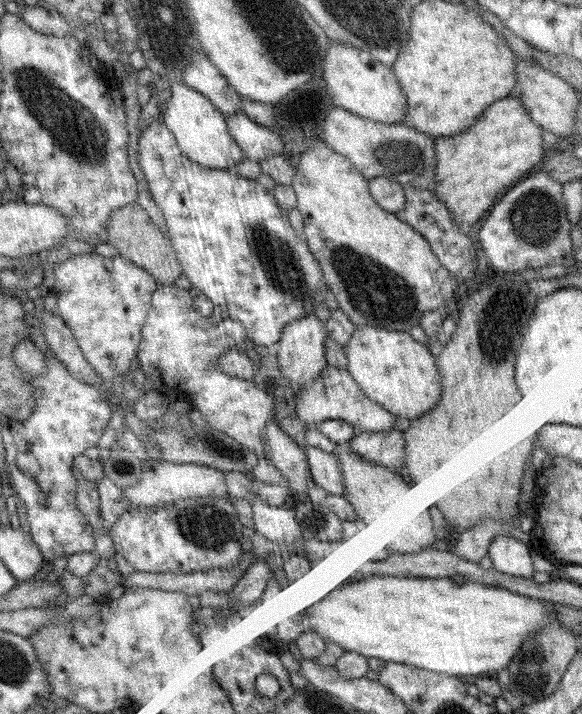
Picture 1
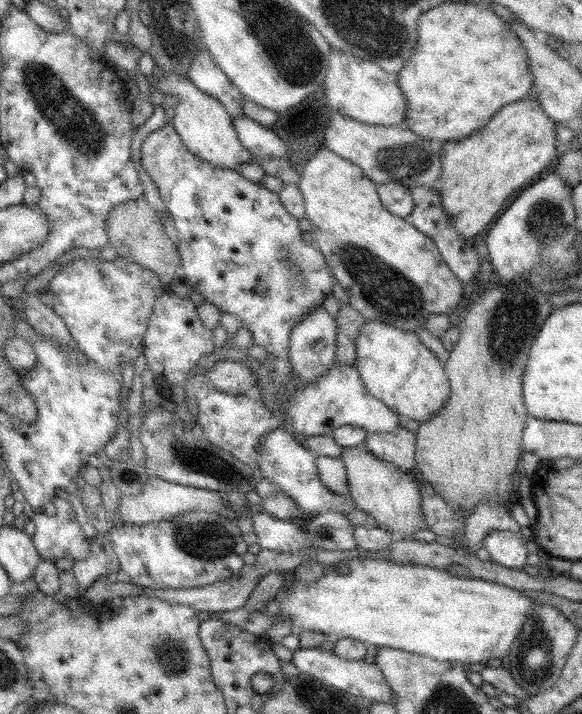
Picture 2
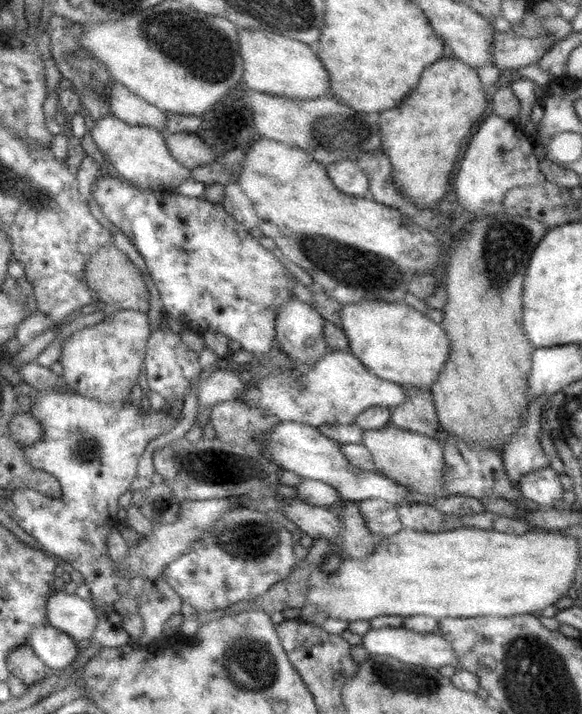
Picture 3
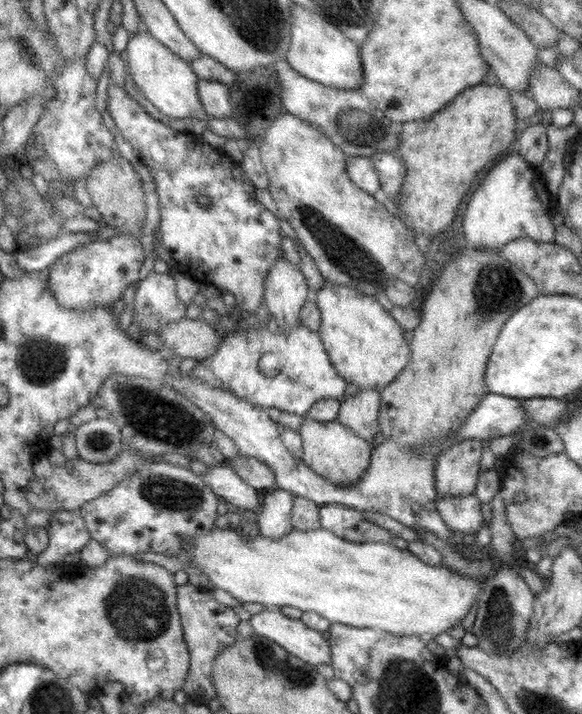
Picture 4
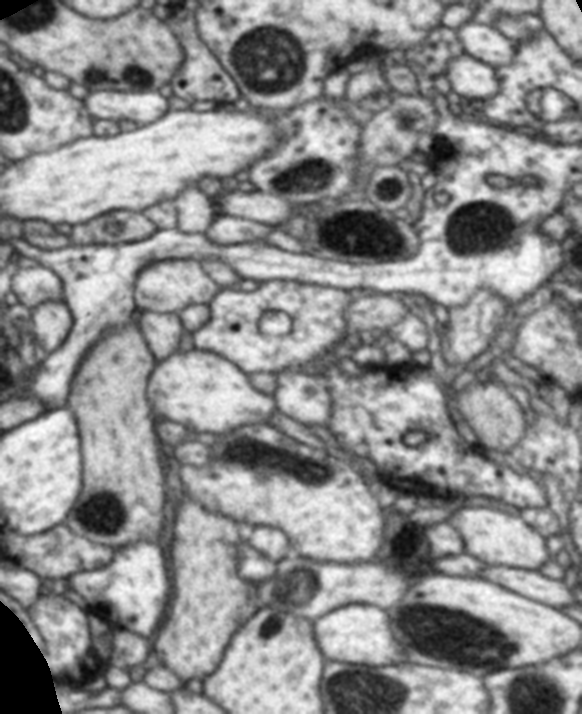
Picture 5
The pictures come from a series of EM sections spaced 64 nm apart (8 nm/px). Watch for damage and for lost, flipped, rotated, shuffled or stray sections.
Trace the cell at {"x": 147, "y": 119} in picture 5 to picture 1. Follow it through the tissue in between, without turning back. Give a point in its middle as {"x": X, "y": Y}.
{"x": 362, "y": 694}

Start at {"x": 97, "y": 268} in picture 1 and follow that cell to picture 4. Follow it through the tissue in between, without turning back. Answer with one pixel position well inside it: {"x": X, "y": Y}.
{"x": 93, "y": 274}

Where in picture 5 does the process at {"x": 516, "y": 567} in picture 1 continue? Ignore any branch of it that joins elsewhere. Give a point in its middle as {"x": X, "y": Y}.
{"x": 32, "y": 285}

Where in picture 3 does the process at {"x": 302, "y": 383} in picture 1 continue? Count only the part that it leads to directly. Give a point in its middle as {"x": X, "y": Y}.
{"x": 299, "y": 333}

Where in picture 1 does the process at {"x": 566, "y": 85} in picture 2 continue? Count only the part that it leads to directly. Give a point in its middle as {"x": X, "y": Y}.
{"x": 551, "y": 103}

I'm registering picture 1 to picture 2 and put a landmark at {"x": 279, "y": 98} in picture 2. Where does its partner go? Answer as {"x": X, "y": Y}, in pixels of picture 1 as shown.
{"x": 270, "y": 87}

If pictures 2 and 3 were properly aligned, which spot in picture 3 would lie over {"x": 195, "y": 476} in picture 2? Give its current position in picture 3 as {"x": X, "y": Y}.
{"x": 225, "y": 484}

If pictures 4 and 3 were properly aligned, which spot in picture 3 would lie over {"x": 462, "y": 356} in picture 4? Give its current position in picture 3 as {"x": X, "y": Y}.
{"x": 495, "y": 319}

